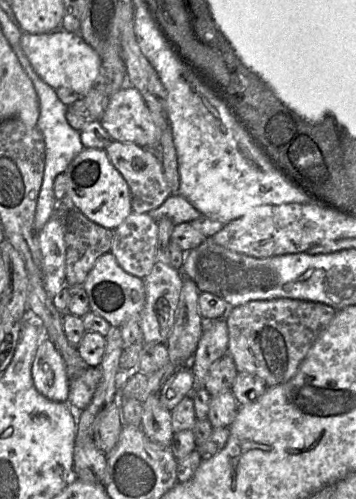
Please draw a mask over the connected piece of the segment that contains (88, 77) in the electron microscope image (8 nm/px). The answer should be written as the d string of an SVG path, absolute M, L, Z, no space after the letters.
M59 28L44 34L23 33L20 45L33 70L54 90L66 87L84 96L101 82L102 60L79 32L71 33Z

